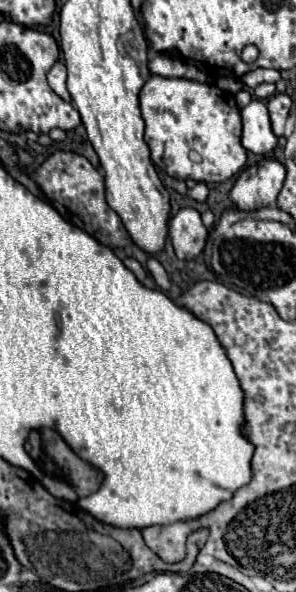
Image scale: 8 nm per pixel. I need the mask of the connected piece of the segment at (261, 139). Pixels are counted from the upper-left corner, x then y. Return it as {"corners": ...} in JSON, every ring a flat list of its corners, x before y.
{"corners":[[253,98,245,108,241,108,241,116,243,116,243,146,253,154,269,154,277,146,277,136,271,130,265,102]]}

